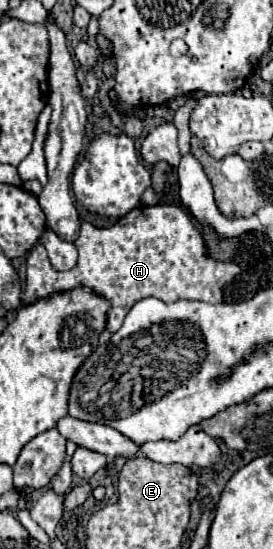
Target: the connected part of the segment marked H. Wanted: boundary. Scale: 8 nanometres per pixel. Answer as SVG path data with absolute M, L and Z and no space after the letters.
M139 206L125 214L119 222L109 228L95 228L83 222L81 234L75 240L79 260L69 272L53 270L43 244L37 242L27 254L27 286L19 308L51 298L57 292L89 288L93 294L109 302L107 326L109 332L117 332L129 308L141 298L153 296L163 302L185 298L217 304L223 300L225 284L241 272L237 262L219 262L207 254L203 234L195 228L191 216L187 216L181 206Z

